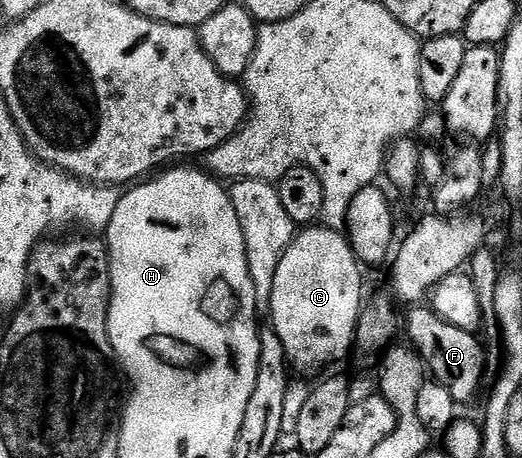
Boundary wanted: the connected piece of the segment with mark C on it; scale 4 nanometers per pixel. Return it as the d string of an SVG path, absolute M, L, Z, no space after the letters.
M314 224L303 229L282 254L276 268L276 280L272 284L272 296L268 303L272 328L284 344L287 363L302 374L314 374L325 366L342 358L355 345L354 331L358 328L358 317L364 305L362 298L362 271L350 239L329 225Z

